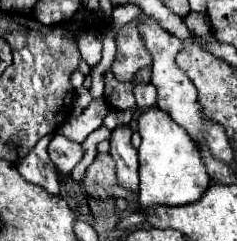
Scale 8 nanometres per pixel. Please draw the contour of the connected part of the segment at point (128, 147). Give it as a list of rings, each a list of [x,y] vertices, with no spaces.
[[[116,127],[110,137],[110,155],[116,163],[118,185],[138,195],[138,151],[132,147],[130,135],[128,127]]]

